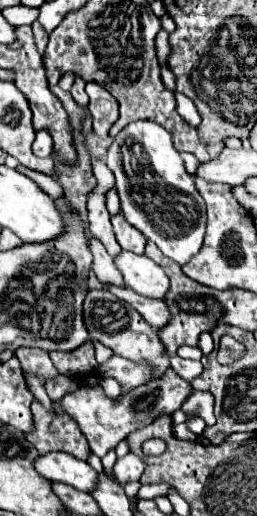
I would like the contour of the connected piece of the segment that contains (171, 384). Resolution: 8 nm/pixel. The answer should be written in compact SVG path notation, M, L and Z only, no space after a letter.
M173 369L163 373L161 379L139 385L137 389L127 393L119 403L115 403L115 399L105 397L103 389L99 387L99 377L87 377L85 381L87 385L79 387L75 393L65 395L61 399L61 405L63 405L63 411L67 411L77 421L79 429L89 441L91 451L97 457L105 457L109 449L113 449L119 441L123 441L135 429L151 425L161 415L173 415L177 409L181 409L181 405L187 401L187 397L193 391L191 383L181 379Z

